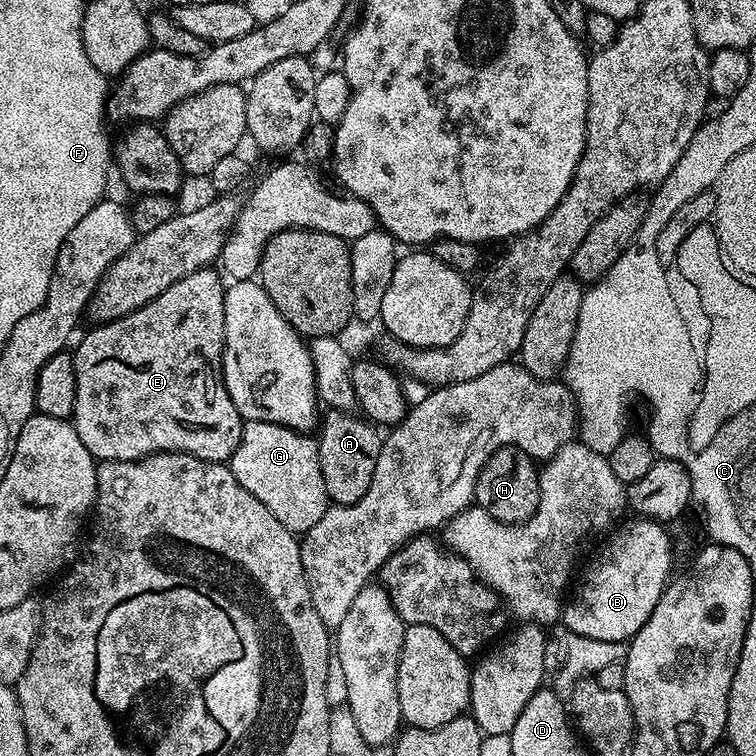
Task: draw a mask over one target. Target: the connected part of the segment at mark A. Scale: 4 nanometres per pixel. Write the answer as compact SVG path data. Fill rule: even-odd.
M335 410L329 411L327 415L328 417L325 420L323 417L319 425L320 436L318 435L316 440L324 495L333 505L353 504L358 502L358 498L362 498L362 494L366 494L366 490L372 484L376 455L380 452L382 436L381 433L376 433L379 431L367 419L359 415Z

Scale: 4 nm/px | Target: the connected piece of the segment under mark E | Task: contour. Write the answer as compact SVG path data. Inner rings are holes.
M189 274L181 277L180 280L175 280L174 283L169 285L168 288L162 290L162 294L158 294L148 304L143 304L141 308L136 308L134 311L128 313L127 316L119 316L116 320L109 320L107 322L97 323L96 328L92 328L84 337L80 340L80 345L77 346L76 352L71 353L72 365L74 366L74 382L76 383L76 393L74 394L74 406L72 407L72 415L70 417L70 423L72 429L78 434L78 438L82 442L82 446L86 446L86 450L91 454L92 459L97 462L103 462L105 460L141 460L142 457L149 455L154 452L185 452L190 454L194 458L199 460L215 460L219 461L220 456L220 400L222 404L222 396L218 391L218 368L214 363L219 361L220 352L224 349L224 301L222 299L221 289L216 289L216 280L212 276L204 276L208 274Z

